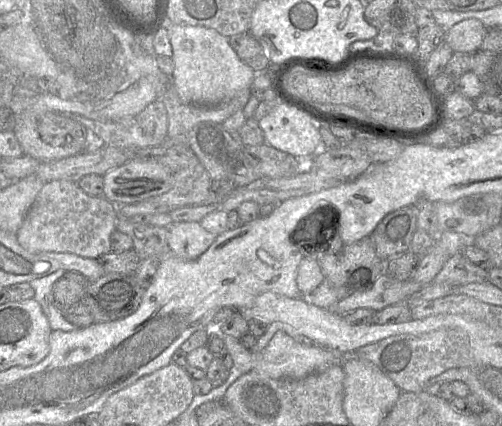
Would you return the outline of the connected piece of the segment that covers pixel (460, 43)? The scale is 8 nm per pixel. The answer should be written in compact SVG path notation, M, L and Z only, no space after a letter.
M465 19L445 30L444 42L453 52L472 54L481 45L486 31L480 20Z

